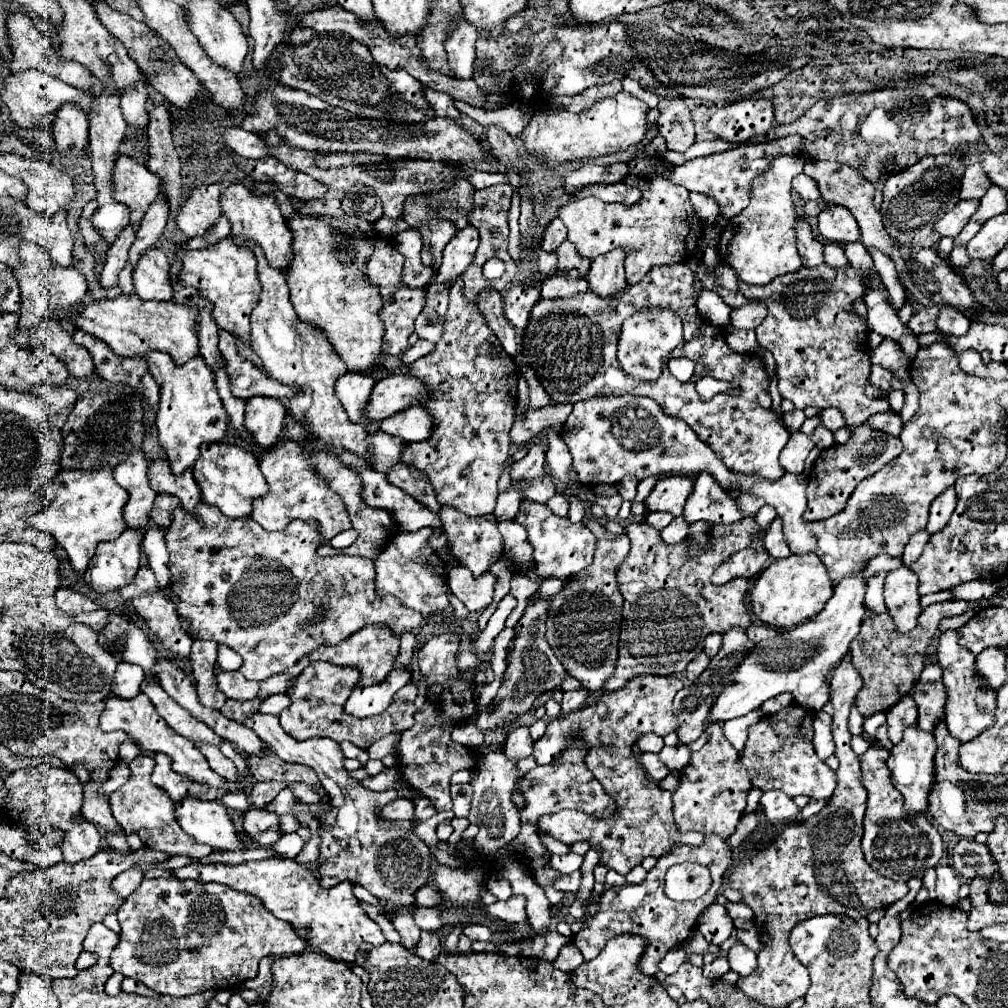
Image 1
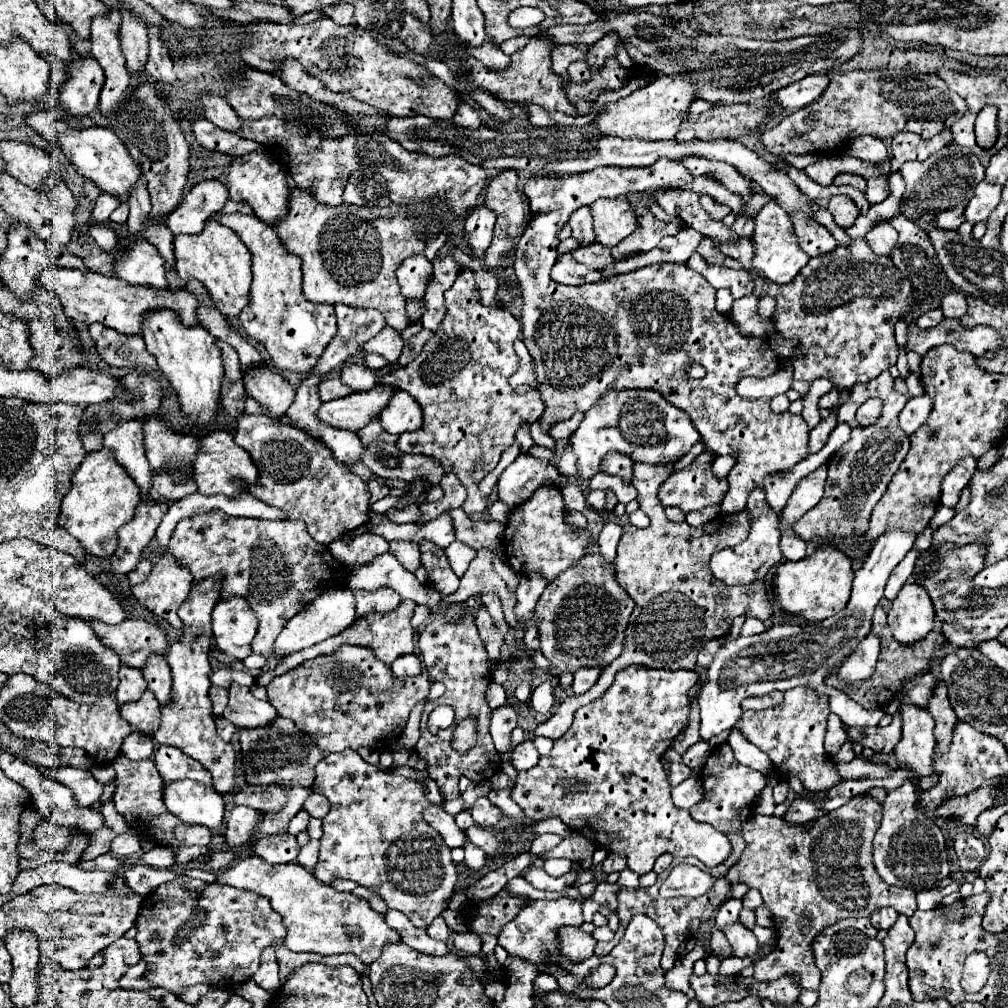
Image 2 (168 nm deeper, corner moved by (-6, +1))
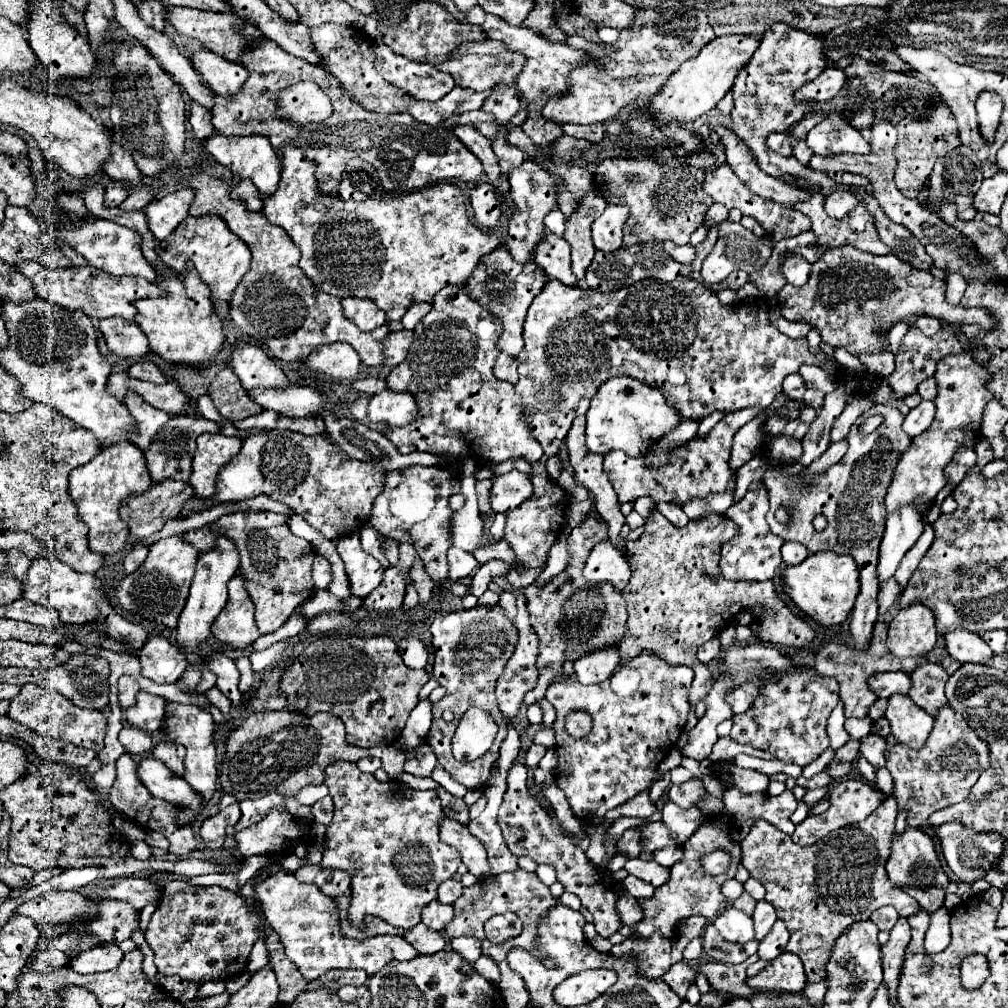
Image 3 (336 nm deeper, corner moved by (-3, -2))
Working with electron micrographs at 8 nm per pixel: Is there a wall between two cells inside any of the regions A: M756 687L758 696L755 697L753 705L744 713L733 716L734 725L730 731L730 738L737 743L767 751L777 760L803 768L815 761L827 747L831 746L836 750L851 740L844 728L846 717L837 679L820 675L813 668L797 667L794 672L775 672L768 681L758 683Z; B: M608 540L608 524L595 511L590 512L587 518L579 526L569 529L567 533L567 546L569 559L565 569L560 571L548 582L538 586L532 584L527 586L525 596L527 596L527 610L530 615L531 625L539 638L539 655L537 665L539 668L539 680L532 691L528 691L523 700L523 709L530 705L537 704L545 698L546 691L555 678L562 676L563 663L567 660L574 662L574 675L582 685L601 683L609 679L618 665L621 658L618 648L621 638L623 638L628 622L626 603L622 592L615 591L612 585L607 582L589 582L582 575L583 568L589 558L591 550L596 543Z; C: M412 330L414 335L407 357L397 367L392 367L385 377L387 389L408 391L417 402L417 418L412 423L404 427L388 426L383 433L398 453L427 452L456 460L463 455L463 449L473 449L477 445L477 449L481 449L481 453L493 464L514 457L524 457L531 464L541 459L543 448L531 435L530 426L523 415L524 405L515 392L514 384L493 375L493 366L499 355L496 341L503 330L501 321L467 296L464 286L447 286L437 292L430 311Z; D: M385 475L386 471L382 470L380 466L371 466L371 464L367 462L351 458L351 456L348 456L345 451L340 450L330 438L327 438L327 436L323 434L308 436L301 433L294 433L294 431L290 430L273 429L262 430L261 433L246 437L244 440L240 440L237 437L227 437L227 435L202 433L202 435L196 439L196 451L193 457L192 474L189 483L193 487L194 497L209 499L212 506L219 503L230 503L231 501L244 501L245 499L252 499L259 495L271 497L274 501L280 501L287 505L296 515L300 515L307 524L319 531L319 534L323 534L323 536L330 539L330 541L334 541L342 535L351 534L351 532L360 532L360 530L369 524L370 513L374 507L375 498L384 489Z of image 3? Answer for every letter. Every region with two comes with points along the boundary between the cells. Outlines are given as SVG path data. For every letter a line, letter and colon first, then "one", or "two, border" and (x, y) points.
A: two, border (839, 699), (828, 717), (825, 728), (830, 745)
B: two, border (617, 644), (610, 643), (599, 646), (573, 661)
C: one
D: two, border (242, 440), (240, 450), (218, 471), (215, 477), (216, 491), (209, 499)

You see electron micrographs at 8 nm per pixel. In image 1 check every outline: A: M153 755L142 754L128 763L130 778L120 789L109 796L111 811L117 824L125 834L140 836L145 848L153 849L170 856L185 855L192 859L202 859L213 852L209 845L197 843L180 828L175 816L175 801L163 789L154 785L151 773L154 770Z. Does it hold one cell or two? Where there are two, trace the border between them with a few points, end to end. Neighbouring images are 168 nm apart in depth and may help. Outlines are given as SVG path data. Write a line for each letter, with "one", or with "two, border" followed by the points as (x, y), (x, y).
A: one

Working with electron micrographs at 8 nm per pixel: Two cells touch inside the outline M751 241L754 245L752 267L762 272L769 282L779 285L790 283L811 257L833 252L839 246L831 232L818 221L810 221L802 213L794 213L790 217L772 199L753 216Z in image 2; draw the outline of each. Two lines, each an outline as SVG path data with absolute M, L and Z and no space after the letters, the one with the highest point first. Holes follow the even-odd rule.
M772 199L753 216L751 241L754 245L752 267L762 272L763 277L772 283L779 285L790 283L811 259L798 243L791 217Z
M794 213L791 217L798 243L808 256L815 257L821 253L833 252L838 245L835 237L818 221L810 221L802 213Z

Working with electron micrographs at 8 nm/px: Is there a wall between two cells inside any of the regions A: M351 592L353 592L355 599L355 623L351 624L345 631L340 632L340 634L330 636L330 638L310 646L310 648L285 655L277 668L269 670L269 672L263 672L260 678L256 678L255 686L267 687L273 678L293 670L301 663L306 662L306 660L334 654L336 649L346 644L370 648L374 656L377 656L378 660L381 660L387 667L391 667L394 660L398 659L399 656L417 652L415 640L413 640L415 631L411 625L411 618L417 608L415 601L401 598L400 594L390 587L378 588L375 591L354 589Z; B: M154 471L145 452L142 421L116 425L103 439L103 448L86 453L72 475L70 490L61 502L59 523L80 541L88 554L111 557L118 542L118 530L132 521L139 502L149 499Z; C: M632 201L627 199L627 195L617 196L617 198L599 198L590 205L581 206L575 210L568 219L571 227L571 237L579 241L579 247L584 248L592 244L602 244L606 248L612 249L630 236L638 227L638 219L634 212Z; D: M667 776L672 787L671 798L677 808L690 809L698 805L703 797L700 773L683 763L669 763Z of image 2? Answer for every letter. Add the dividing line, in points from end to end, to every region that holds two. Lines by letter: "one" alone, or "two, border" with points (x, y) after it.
A: two, border (403, 599), (394, 609), (387, 613), (372, 611), (355, 621)
B: two, border (103, 447), (107, 447), (111, 451), (114, 459), (134, 482), (139, 489), (141, 500)
C: two, border (589, 205), (588, 209), (596, 242)
D: two, border (699, 777), (690, 776), (672, 787)

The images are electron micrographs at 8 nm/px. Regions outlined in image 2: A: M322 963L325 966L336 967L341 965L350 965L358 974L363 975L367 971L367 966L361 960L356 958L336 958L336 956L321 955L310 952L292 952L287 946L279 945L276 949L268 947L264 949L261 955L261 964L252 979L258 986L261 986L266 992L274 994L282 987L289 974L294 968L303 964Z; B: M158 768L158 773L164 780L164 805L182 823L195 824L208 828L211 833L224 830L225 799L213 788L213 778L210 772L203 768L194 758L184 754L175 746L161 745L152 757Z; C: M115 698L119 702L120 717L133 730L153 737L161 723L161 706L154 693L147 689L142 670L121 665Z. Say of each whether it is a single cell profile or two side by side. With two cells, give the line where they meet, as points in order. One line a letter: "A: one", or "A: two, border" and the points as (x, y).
A: two, border (275, 949), (275, 960), (278, 965), (278, 975), (281, 983)
B: two, border (165, 783), (189, 778), (212, 787)
C: two, border (147, 689), (134, 701), (126, 701), (119, 705)

